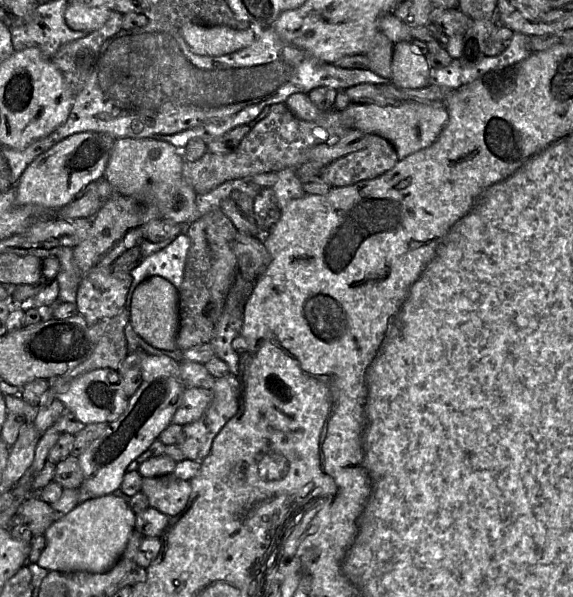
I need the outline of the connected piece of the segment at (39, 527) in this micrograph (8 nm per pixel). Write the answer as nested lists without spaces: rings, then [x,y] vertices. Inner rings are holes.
[[[29,496],[19,507],[18,514],[33,536],[45,535],[56,521],[52,506],[37,496]]]

